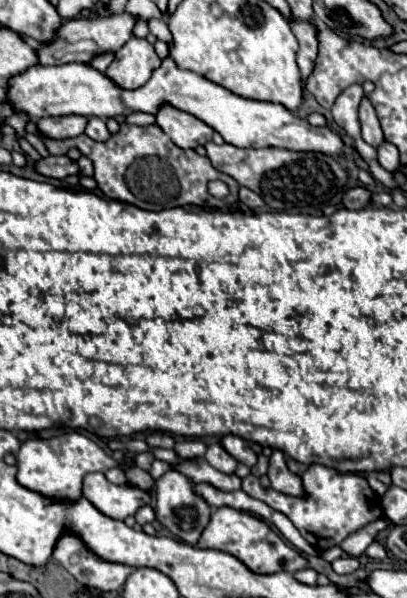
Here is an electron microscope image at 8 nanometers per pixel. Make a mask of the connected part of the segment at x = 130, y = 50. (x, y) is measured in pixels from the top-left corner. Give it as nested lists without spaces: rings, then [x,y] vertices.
[[[131,38],[115,56],[105,76],[111,78],[123,90],[137,90],[149,78],[151,72],[161,66],[159,56],[147,40]]]

